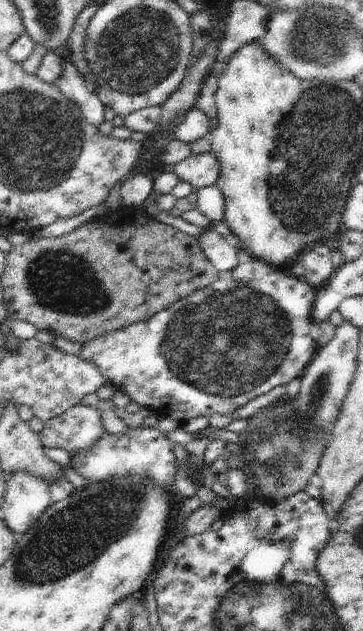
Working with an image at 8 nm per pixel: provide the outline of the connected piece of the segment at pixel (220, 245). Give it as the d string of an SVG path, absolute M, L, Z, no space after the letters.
M208 228L200 236L205 253L218 270L232 272L240 264L240 246L214 228Z

